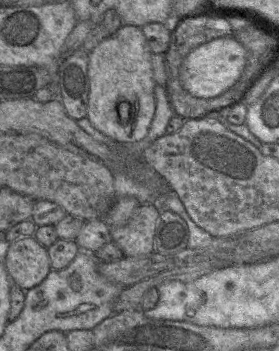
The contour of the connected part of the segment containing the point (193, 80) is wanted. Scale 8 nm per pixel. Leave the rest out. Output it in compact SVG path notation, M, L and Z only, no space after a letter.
M220 37L191 51L180 65L183 88L198 98L215 98L231 89L241 78L247 64L246 48L233 37Z

